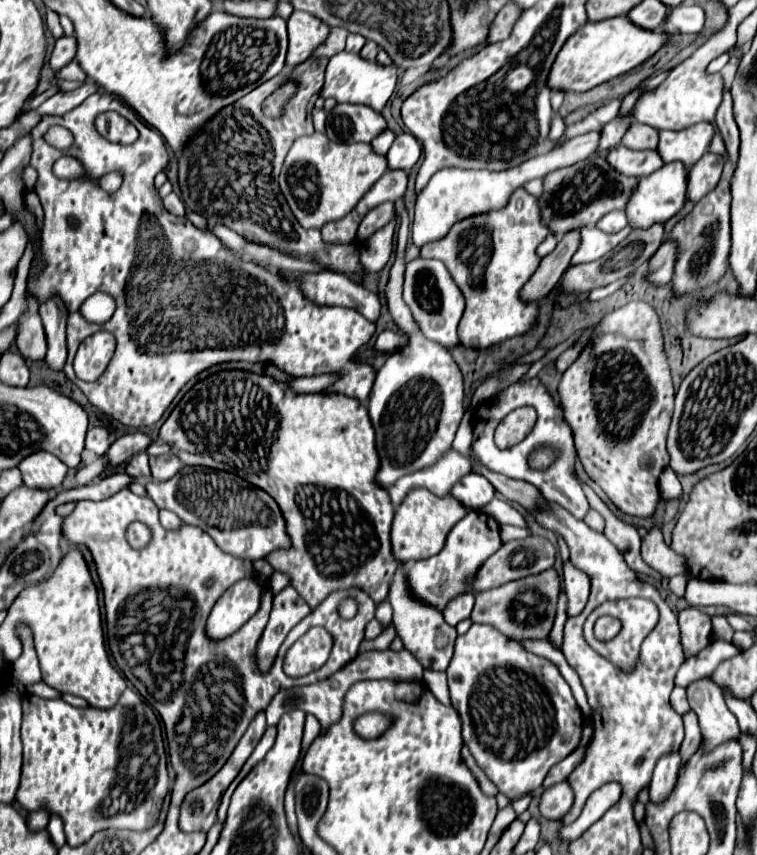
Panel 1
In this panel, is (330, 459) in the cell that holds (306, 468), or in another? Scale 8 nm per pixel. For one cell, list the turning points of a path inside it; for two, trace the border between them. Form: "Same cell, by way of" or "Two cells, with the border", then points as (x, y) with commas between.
Same cell, by way of (318, 466)

